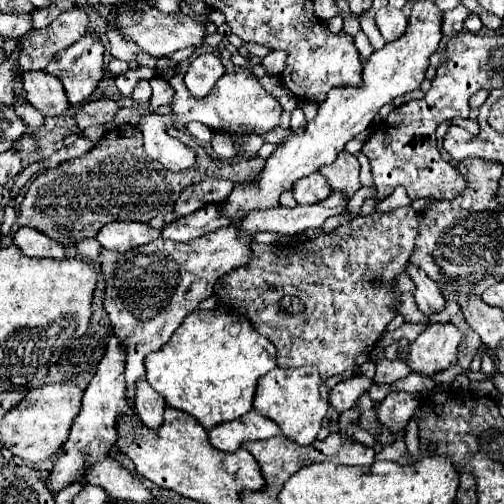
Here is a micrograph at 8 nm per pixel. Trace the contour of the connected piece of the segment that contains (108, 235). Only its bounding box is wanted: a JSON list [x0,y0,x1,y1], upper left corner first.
[96,221,160,249]

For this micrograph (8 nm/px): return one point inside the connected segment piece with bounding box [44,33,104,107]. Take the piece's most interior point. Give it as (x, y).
(79, 67)

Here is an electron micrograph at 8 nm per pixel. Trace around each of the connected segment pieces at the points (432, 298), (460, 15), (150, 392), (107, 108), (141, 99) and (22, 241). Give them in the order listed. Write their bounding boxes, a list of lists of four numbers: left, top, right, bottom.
[[406,267,446,315],[442,5,470,37],[136,381,166,427],[76,97,120,129],[132,79,152,103],[14,227,66,259]]

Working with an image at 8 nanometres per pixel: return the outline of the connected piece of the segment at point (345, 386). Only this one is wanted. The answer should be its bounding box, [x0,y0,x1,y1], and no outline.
[330,375,372,413]

